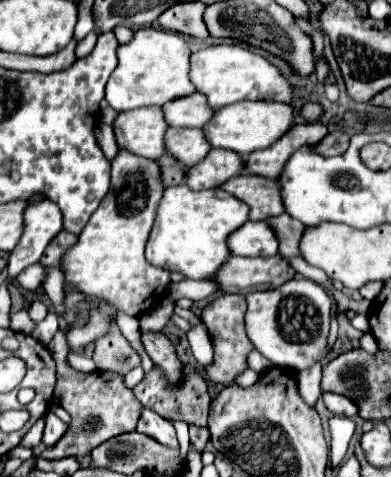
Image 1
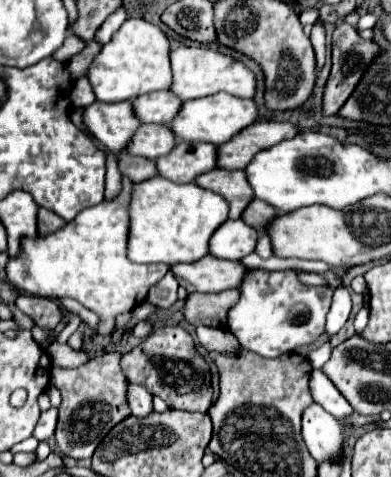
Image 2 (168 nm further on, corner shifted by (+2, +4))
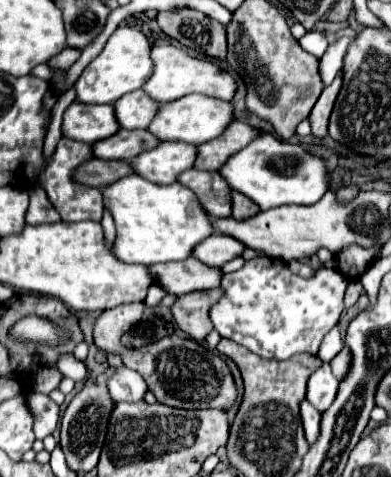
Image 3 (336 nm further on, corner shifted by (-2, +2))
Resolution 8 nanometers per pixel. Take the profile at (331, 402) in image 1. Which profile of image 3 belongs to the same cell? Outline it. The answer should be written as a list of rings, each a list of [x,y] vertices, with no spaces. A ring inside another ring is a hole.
[[[325,362],[317,372],[311,374],[311,378],[307,382],[307,388],[309,388],[309,402],[319,412],[323,412],[335,400],[335,394],[337,394],[337,388],[339,388],[339,380],[333,376],[329,364]]]

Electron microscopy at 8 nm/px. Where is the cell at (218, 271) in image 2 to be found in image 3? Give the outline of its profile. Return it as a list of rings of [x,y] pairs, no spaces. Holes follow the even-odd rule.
[[[185,258],[181,262],[149,266],[149,274],[167,294],[175,296],[195,290],[219,288],[221,284],[221,270],[205,266],[197,258]]]

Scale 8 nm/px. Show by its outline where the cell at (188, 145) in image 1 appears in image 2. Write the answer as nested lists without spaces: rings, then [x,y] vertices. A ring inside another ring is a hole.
[[[141,124],[137,134],[133,136],[133,144],[129,144],[129,152],[147,158],[159,158],[169,154],[177,146],[177,136],[173,130],[163,124]]]

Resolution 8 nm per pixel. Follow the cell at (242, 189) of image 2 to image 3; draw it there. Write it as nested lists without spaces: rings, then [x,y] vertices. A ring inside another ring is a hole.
[[[185,170],[185,174],[177,176],[177,182],[195,192],[201,208],[207,212],[211,220],[229,218],[231,216],[231,188],[221,178],[219,172],[203,172],[203,170]]]

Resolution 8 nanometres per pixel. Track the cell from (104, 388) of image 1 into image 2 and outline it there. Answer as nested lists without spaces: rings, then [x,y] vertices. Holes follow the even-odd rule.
[[[105,352],[103,356],[95,356],[95,360],[89,360],[87,364],[79,366],[79,368],[51,368],[51,386],[55,386],[61,392],[61,406],[59,406],[59,422],[57,422],[57,430],[55,430],[55,440],[57,446],[61,448],[61,452],[65,456],[71,456],[75,460],[79,458],[91,458],[91,454],[95,452],[97,444],[105,438],[105,434],[119,424],[121,420],[129,418],[129,402],[127,402],[127,378],[121,372],[121,352]]]

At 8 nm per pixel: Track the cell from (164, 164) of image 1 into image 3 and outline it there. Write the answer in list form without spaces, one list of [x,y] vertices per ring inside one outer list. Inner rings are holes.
[[[91,158],[89,162],[81,164],[77,172],[73,172],[73,180],[81,182],[85,186],[103,188],[111,182],[117,182],[119,178],[133,174],[133,168],[123,160],[99,160]]]

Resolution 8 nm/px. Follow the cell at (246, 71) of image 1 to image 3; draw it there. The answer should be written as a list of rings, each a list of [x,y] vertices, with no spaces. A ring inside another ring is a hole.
[[[173,44],[153,46],[151,48],[151,58],[153,58],[155,70],[153,70],[153,76],[149,78],[149,82],[145,82],[143,90],[147,92],[149,98],[153,98],[159,104],[177,100],[177,98],[181,98],[185,94],[193,94],[193,92],[213,96],[213,98],[221,98],[221,100],[231,100],[235,96],[237,84],[231,78],[231,74],[225,72],[223,68],[219,68],[217,64],[209,62],[209,60],[193,58],[185,50],[181,50]]]

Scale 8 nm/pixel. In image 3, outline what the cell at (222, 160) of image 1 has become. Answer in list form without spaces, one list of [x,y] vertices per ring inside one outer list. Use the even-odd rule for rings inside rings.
[[[159,142],[153,150],[141,152],[137,158],[131,158],[135,174],[143,176],[155,184],[173,184],[177,176],[193,168],[197,156],[197,146],[185,142]]]

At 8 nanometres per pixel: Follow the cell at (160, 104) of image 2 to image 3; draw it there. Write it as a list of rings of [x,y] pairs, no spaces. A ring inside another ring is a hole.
[[[133,90],[119,98],[115,104],[115,118],[121,128],[127,130],[137,130],[137,128],[147,128],[149,122],[153,120],[159,104],[151,100],[143,90]]]

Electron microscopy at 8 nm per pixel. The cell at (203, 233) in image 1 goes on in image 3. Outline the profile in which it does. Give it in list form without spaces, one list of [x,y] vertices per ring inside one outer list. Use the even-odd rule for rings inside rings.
[[[129,174],[113,186],[101,188],[105,208],[111,212],[117,228],[113,252],[121,262],[153,266],[159,262],[185,260],[191,250],[213,234],[213,226],[197,202],[197,196],[179,182],[159,186],[137,174]]]

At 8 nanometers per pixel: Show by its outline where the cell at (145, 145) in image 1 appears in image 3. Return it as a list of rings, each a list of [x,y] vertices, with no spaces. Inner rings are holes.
[[[75,100],[63,114],[63,136],[85,144],[105,140],[117,130],[119,124],[115,120],[115,110],[111,104],[90,105]]]

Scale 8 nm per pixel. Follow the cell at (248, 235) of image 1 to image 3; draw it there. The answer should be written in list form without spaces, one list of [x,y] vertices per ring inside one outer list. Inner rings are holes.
[[[211,234],[209,238],[205,238],[205,242],[199,242],[193,248],[193,258],[197,258],[199,262],[219,268],[225,262],[233,260],[235,256],[241,256],[241,252],[245,250],[245,246],[241,242],[237,242],[231,236],[223,236],[223,234]]]

